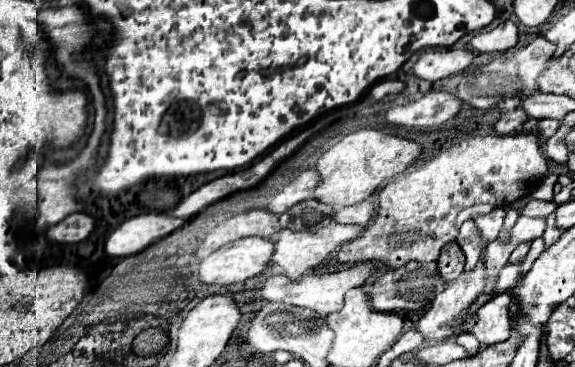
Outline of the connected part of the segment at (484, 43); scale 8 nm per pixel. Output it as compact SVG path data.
M512 21L500 23L496 29L484 29L472 37L472 49L480 53L508 51L518 45L518 33Z

